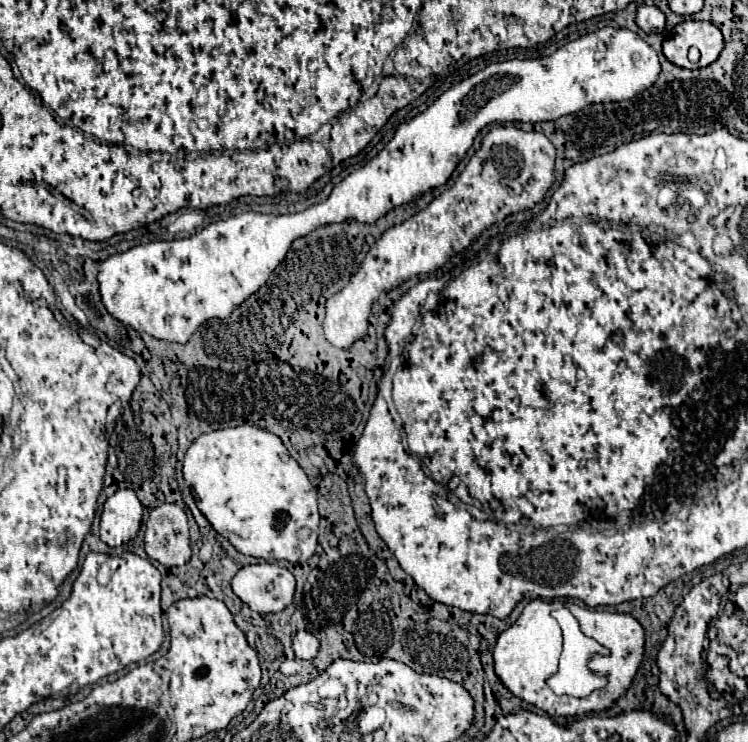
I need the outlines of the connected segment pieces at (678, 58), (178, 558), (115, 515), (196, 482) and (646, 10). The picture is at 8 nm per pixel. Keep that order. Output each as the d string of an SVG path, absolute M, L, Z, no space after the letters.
M684 20L674 28L672 36L668 40L664 40L662 50L664 50L664 56L672 64L676 64L680 68L694 68L694 64L688 60L688 50L692 46L696 46L700 50L700 62L696 66L698 68L708 66L722 52L722 46L724 46L722 32L710 22Z
M162 504L150 512L144 550L152 560L158 560L164 566L184 566L190 560L188 520L182 508L176 504Z
M118 490L104 504L100 516L100 538L110 548L120 548L136 538L142 524L142 504L134 490Z
M248 424L202 434L186 452L184 482L190 484L194 500L212 528L238 552L254 558L286 562L304 562L316 552L320 522L318 494L278 436Z
M642 4L636 12L636 24L644 34L660 34L664 30L664 14L656 6Z

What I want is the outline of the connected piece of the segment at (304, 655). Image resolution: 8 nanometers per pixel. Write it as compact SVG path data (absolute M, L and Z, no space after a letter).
M302 630L298 632L294 638L292 638L292 650L296 652L298 658L302 660L312 660L316 654L318 654L318 640L316 636L312 636L310 632Z

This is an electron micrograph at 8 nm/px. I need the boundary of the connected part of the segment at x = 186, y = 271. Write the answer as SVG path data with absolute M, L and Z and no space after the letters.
M608 26L592 34L586 34L574 42L568 42L564 48L556 50L552 56L546 58L508 60L508 62L490 64L484 70L476 72L474 76L468 76L460 84L446 90L426 112L418 114L410 122L400 124L394 138L384 146L384 150L376 158L372 158L366 166L352 172L338 186L334 186L332 194L324 202L310 206L298 214L284 214L284 216L244 212L222 222L212 222L202 232L190 238L172 240L172 242L150 242L134 246L128 252L110 256L106 262L102 262L98 274L102 302L106 310L122 324L138 332L146 332L158 340L186 344L202 322L210 318L228 318L246 298L258 292L266 284L278 262L282 262L286 250L296 238L302 238L320 226L346 222L346 220L374 224L392 208L408 204L420 198L422 194L432 192L438 186L444 186L450 174L456 170L458 162L472 148L474 138L484 126L494 122L558 120L560 116L578 112L588 104L628 100L638 92L650 88L656 82L658 74L660 74L658 56L638 34L626 28L608 28Z

